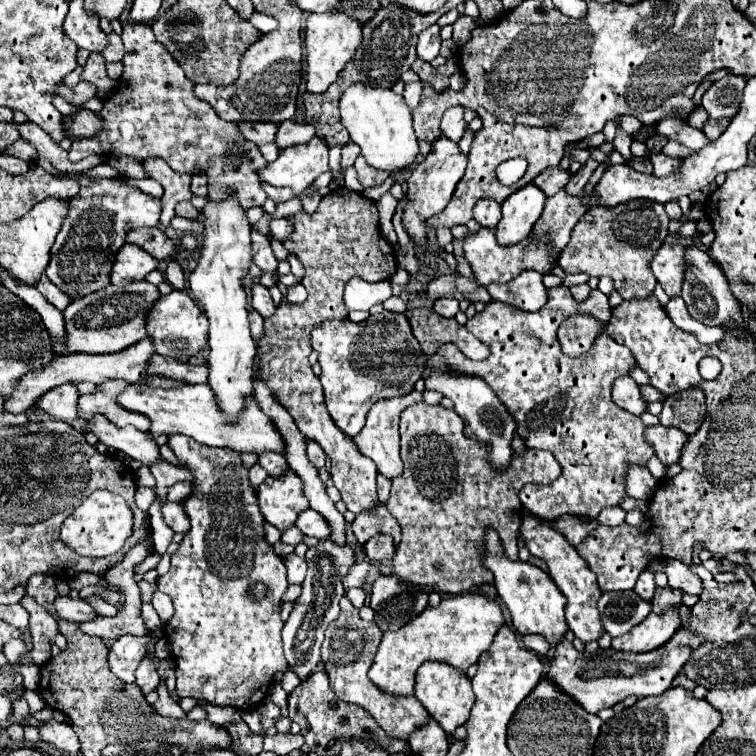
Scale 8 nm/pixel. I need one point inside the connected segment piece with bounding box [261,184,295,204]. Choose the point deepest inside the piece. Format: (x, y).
(278, 195)

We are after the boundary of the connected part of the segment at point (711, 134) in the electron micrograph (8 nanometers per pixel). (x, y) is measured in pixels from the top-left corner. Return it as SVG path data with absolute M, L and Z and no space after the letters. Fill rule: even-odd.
M709 118L705 124L703 124L703 134L713 142L713 140L717 140L723 132L725 132L725 128L729 126L729 120L725 118L725 120L713 120L713 118Z

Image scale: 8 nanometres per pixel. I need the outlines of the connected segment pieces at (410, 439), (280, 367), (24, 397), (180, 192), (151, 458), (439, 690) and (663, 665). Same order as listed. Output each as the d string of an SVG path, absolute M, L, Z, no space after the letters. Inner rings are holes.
M425 402L413 404L401 412L399 432L401 460L405 470L399 478L393 480L391 498L387 502L387 510L397 518L403 530L403 540L397 546L393 558L395 574L409 584L425 586L443 594L461 594L471 592L481 584L493 584L493 572L485 568L481 560L483 534L487 528L493 528L501 538L505 556L509 560L519 560L517 538L523 520L519 490L525 484L547 484L559 476L559 464L555 462L553 454L545 450L527 450L521 456L513 456L509 470L497 474L487 462L487 448L471 442L469 438L463 438L463 420L453 410L445 410L443 406L429 406ZM437 562L441 562L439 570L435 568Z
M347 188L327 192L319 202L317 212L307 214L301 210L293 216L287 216L287 220L293 222L293 232L281 242L305 266L301 284L307 288L309 296L303 304L277 308L275 314L265 320L265 336L257 348L255 368L261 370L263 382L267 382L275 398L295 418L297 428L307 438L315 440L329 456L331 480L341 492L347 510L353 514L373 512L377 508L377 468L369 458L359 454L355 442L343 436L343 432L331 422L331 416L323 404L321 382L313 374L307 358L313 352L309 342L311 330L323 320L347 318L343 288L353 276L361 276L367 282L381 282L391 278L397 262L387 262L387 256L393 254L393 248L379 232L379 212L375 202Z
M145 338L143 342L137 342L135 346L129 346L127 350L123 350L119 354L107 354L107 356L105 354L71 354L71 356L63 356L63 358L53 358L53 362L49 362L41 370L27 372L23 378L19 378L11 396L5 398L3 410L11 412L11 414L27 412L35 404L37 398L41 398L45 392L49 392L51 388L57 388L61 384L71 384L71 382L103 384L109 378L119 378L125 382L139 382L143 378L143 362L147 362L147 354L153 354L153 352L155 350L151 350L151 340Z
M147 160L145 170L149 174L149 178L157 180L163 188L165 194L161 198L163 204L163 212L161 212L161 224L167 228L171 224L173 208L175 204L179 204L181 200L191 200L191 176L189 174L179 174L175 170L171 170L163 160Z
M95 418L95 422L91 422L91 426L87 426L87 428L105 446L115 448L117 452L123 452L123 454L131 456L133 460L139 460L147 468L151 468L155 462L163 460L159 454L159 446L147 432L135 430L131 426L117 428L117 426L111 426L111 422L99 422L99 418Z
M425 662L417 670L417 682L415 682L415 696L425 706L425 710L443 726L447 734L451 734L457 726L465 724L469 718L469 712L475 702L475 694L471 690L471 680L465 672L459 672L443 662Z
M681 608L683 622L685 622L683 630L679 630L679 634L675 634L671 642L667 642L667 646L661 646L659 650L651 650L651 654L629 654L629 652L617 652L611 648L607 652L599 650L597 654L577 652L571 642L563 640L555 648L555 656L545 676L589 714L597 714L603 708L611 708L631 694L639 698L663 694L671 686L673 678L683 670L683 664L691 656L691 650L699 646L699 638L691 636L687 630L689 612L691 612L689 608Z

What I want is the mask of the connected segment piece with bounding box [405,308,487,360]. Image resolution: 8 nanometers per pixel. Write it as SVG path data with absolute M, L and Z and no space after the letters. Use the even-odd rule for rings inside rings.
M415 308L415 310L407 310L405 312L413 336L419 340L421 350L425 354L435 354L435 350L441 344L455 344L459 346L459 350L471 358L471 360L483 360L487 356L483 356L485 346L475 340L475 336L471 336L465 326L461 326L455 318L443 318L439 314L435 314L433 310L427 308ZM473 338L473 340L471 340Z

